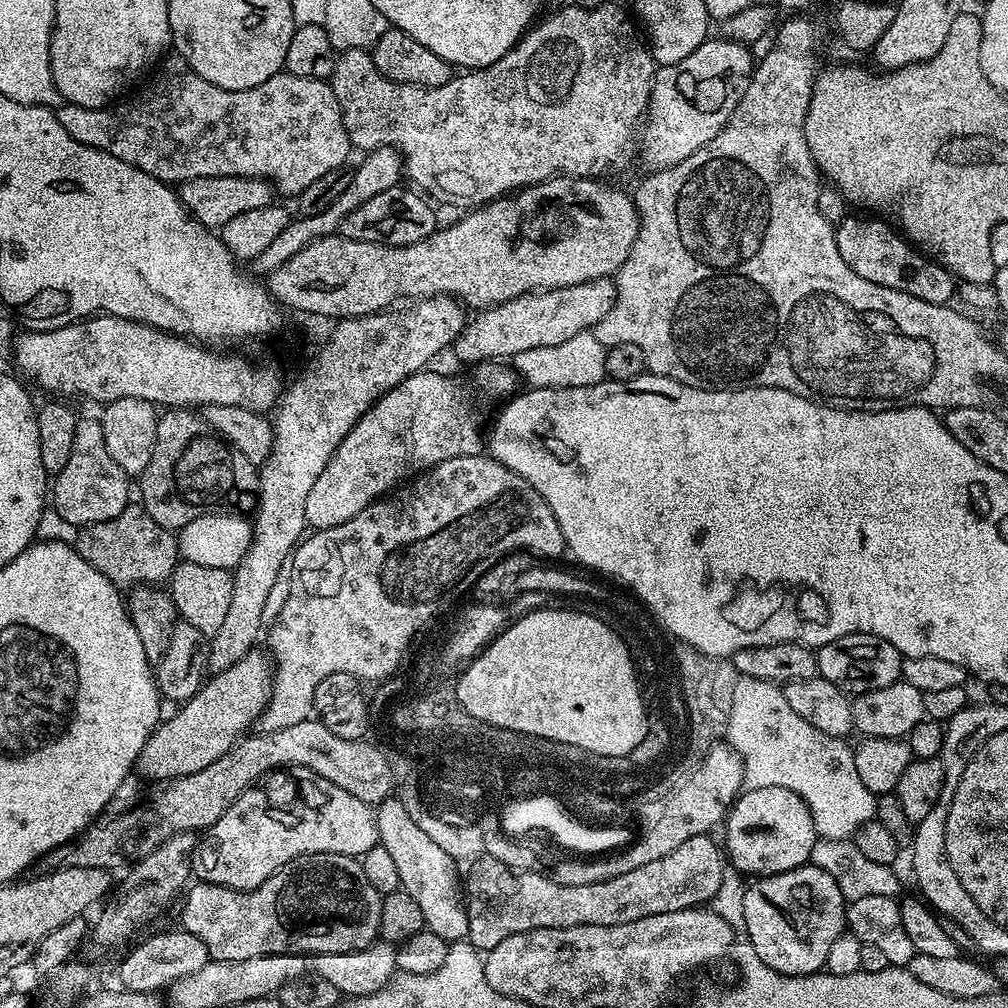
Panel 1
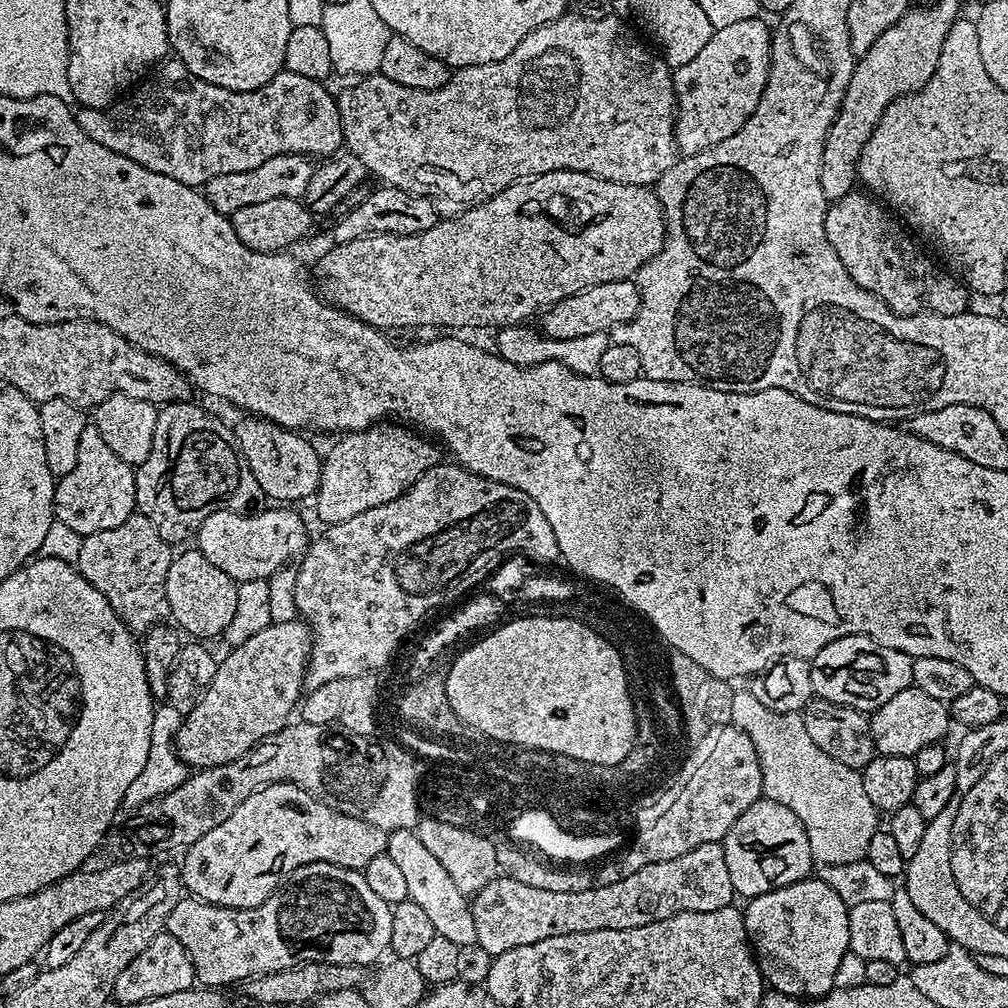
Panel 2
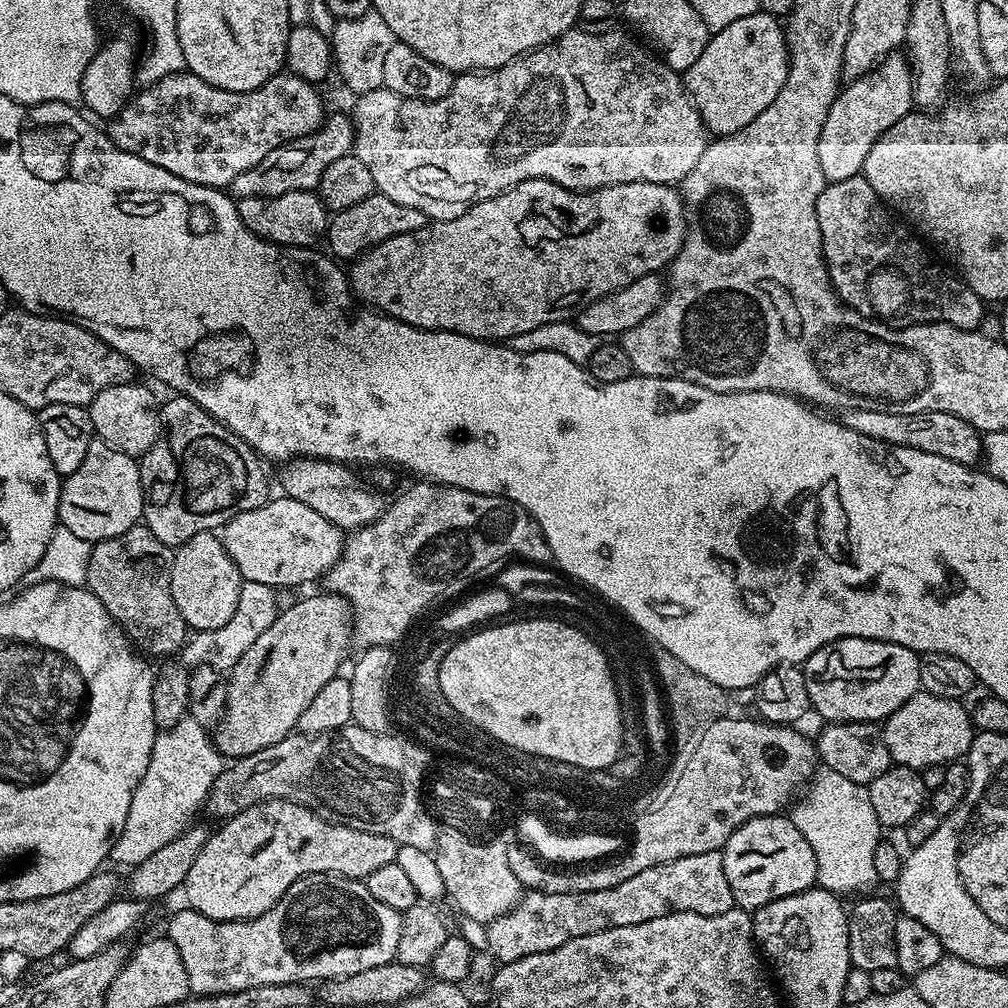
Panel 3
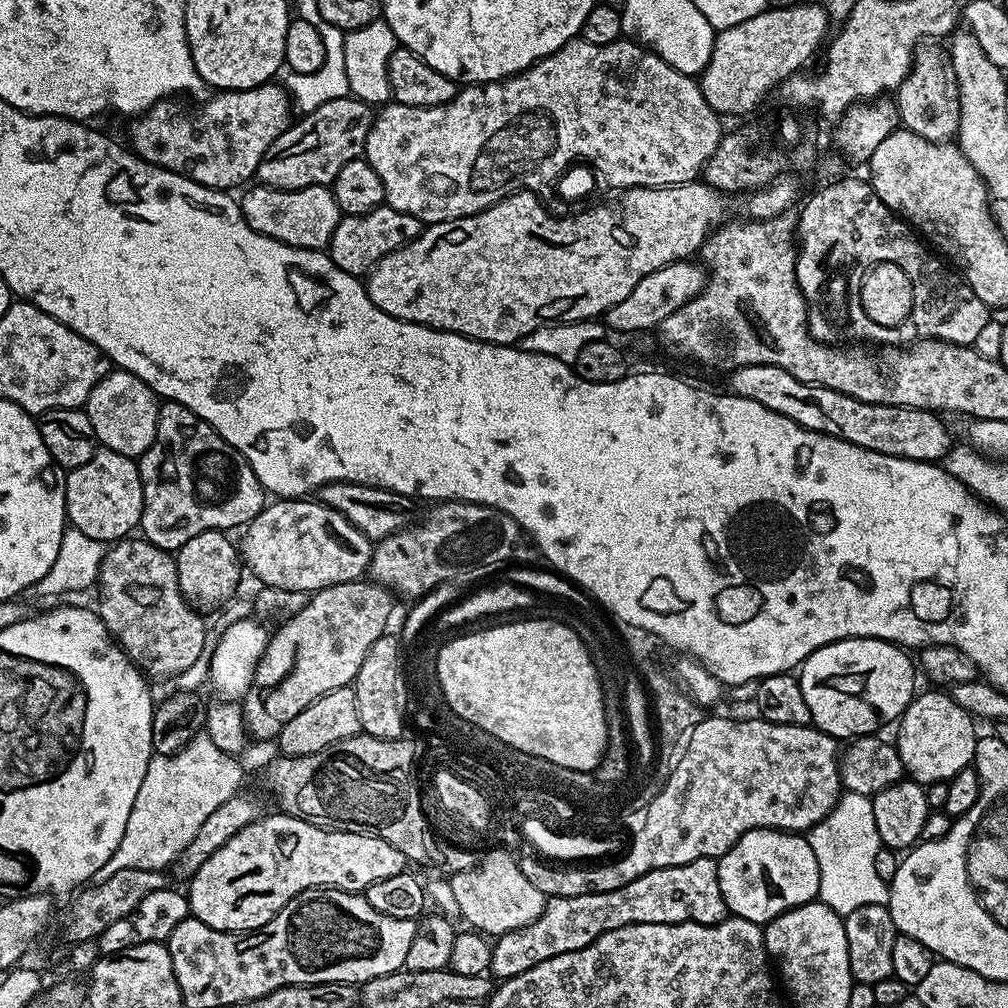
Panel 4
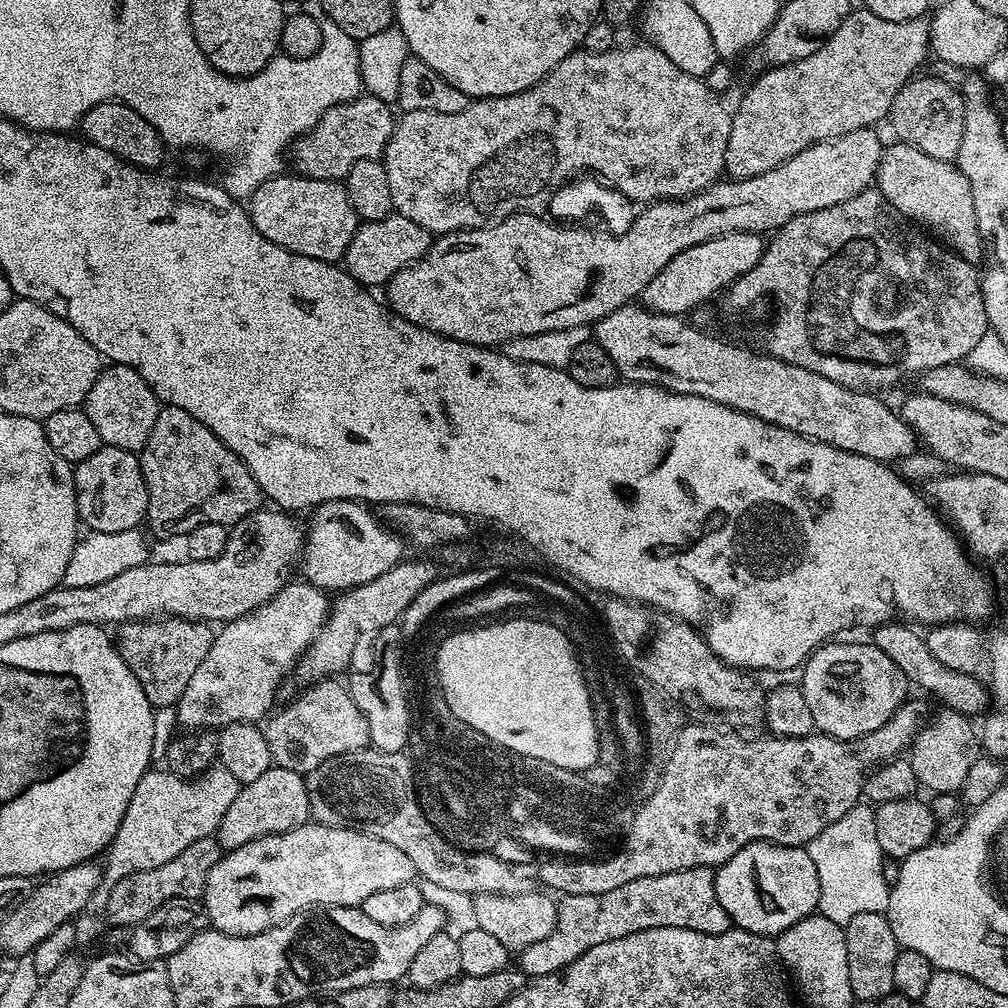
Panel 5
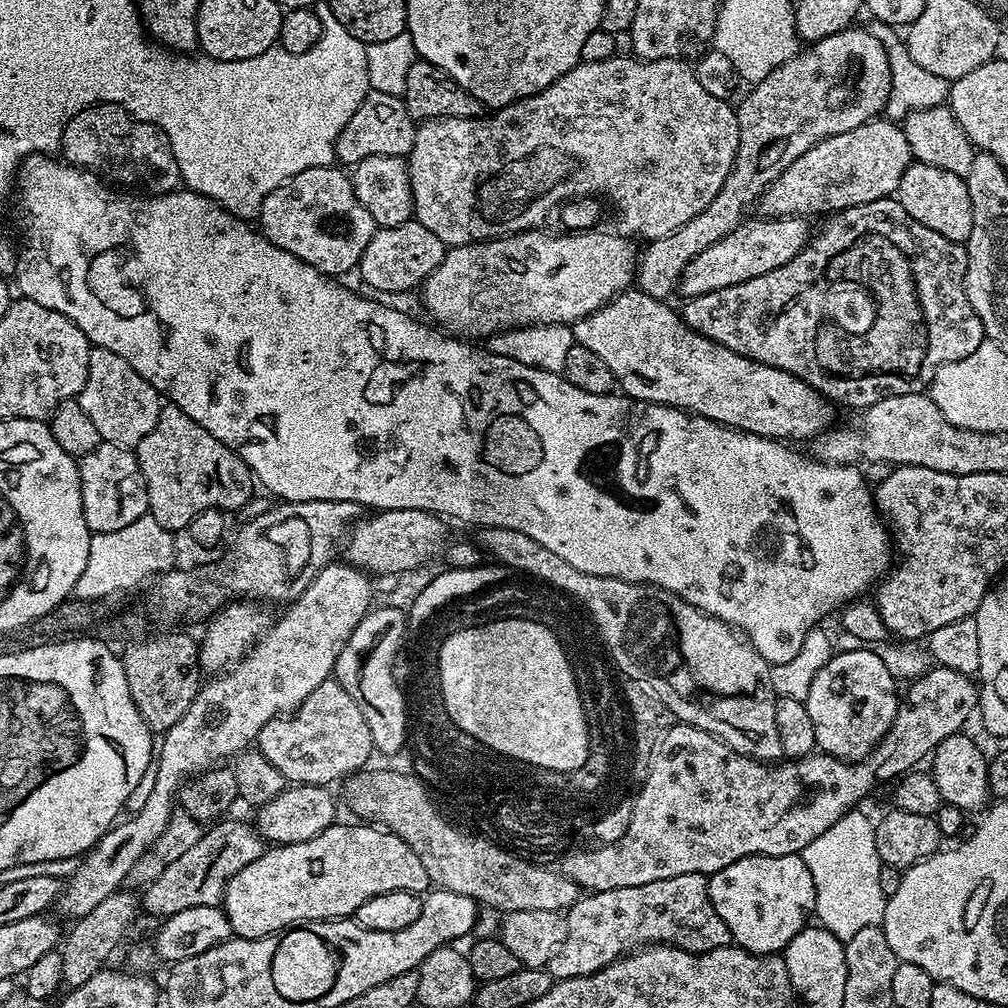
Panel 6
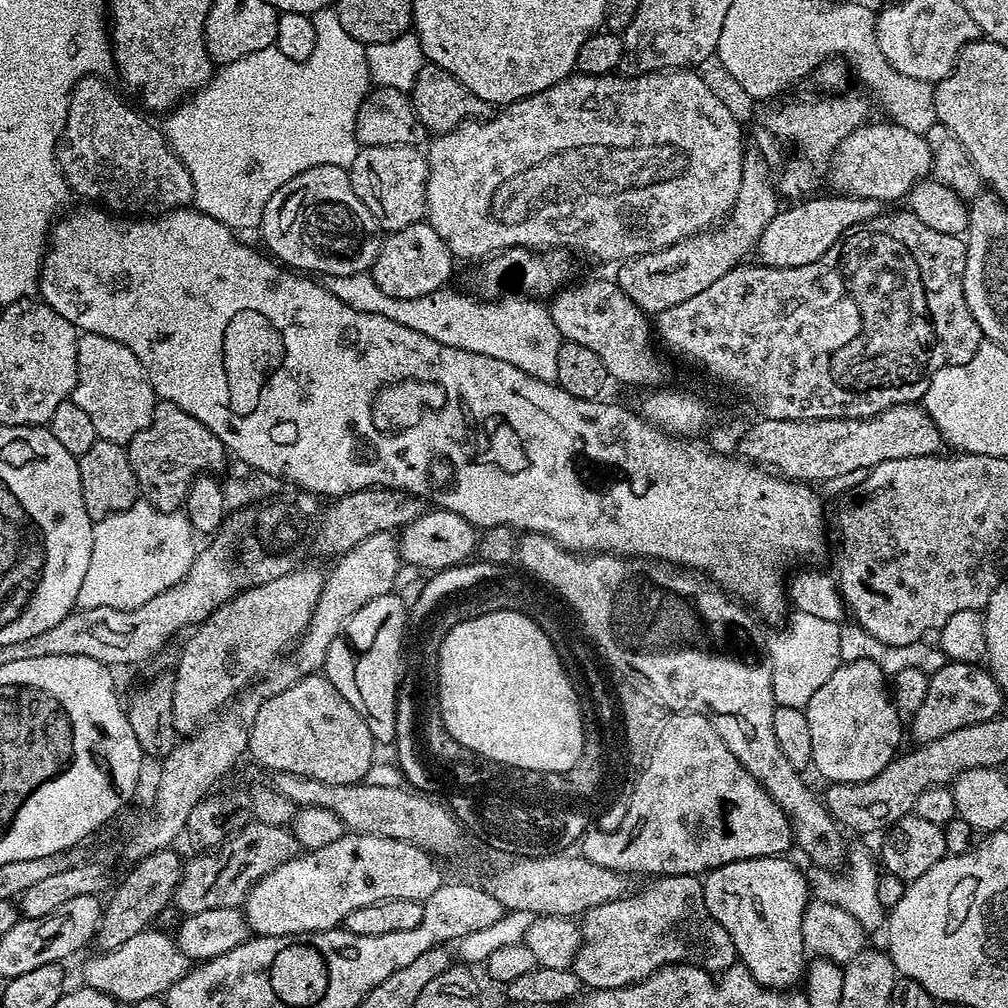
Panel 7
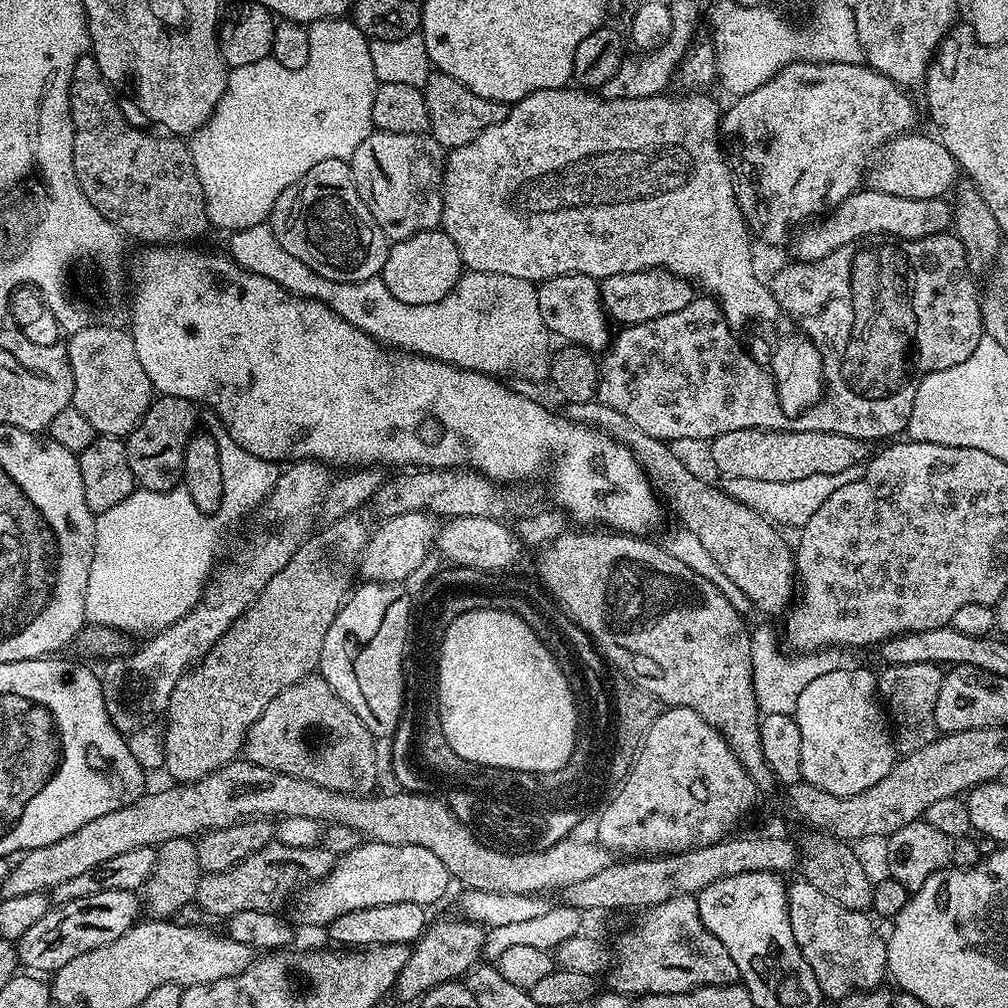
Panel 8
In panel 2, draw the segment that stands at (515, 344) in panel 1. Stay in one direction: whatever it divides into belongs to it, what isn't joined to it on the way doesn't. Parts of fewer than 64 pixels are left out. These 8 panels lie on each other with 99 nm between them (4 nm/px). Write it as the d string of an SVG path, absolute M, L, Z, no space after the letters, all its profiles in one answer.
M635 279L618 282L602 282L598 286L590 286L570 298L562 298L553 308L543 313L543 335L561 340L562 338L582 338L586 334L599 332L611 333L620 324L630 322L640 309L640 287Z

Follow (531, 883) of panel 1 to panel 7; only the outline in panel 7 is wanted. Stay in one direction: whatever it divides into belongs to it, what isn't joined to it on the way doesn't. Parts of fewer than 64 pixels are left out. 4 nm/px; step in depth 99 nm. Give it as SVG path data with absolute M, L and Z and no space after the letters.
M661 876L645 883L641 892L629 891L628 895L618 898L614 902L602 902L600 906L594 906L585 912L580 925L580 949L576 951L576 957L572 960L572 971L578 974L581 985L585 989L593 988L621 988L627 984L637 984L640 980L645 980L650 974L654 974L660 968L665 968L667 964L696 964L704 968L707 972L719 974L726 971L731 964L737 963L738 957L734 950L734 942L730 942L730 934L722 930L722 926L712 917L710 910L706 910L706 898L704 897L704 886L700 876Z

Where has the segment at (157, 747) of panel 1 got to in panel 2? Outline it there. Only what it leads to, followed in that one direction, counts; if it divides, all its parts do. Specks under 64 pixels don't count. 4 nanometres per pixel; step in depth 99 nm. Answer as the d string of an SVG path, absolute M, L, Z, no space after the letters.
M297 618L288 622L270 623L264 630L259 630L252 638L233 647L225 660L216 665L214 682L198 698L194 710L183 717L181 728L175 736L175 749L179 759L192 770L222 766L242 758L256 744L261 744L275 732L283 730L285 724L293 719L302 700L304 673L308 670L308 657L312 654L311 628L303 619Z

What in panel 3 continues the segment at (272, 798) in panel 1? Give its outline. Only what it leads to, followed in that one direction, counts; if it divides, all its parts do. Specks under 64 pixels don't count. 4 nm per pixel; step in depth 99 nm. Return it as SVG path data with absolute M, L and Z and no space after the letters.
M264 800L219 827L194 858L182 885L187 907L215 920L253 920L266 914L300 876L328 872L364 880L379 867L396 863L398 846L390 838L331 824L292 800Z

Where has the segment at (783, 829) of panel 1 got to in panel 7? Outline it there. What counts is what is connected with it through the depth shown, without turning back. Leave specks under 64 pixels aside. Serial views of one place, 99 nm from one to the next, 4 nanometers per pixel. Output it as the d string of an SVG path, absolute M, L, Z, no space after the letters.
M759 856L749 860L730 862L721 868L713 868L702 880L706 910L730 934L739 963L750 970L752 977L760 984L773 987L780 972L796 968L800 960L796 956L805 955L802 938L802 918L810 903L810 880L803 876L784 856Z

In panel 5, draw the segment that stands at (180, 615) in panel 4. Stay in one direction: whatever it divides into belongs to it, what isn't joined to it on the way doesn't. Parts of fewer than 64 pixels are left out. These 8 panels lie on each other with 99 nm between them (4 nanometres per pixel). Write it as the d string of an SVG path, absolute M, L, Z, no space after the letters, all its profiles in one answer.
M153 618L134 620L119 625L120 637L114 643L120 649L120 657L143 686L144 693L153 709L171 709L186 690L186 682L198 670L198 662L206 658L212 645L213 629L199 620L177 620L175 618Z

